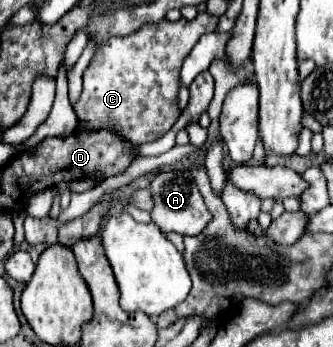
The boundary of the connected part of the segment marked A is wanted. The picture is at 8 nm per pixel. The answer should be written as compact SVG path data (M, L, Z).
M188 170L156 174L150 182L150 192L152 192L152 200L154 200L154 208L152 208L150 216L164 232L176 232L180 236L194 236L194 234L200 234L212 218L204 204L204 198L200 196L200 190L196 188Z

